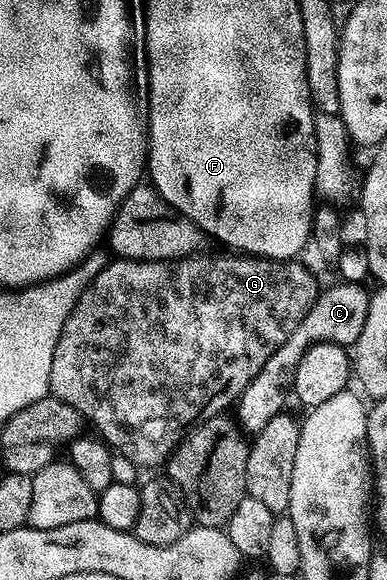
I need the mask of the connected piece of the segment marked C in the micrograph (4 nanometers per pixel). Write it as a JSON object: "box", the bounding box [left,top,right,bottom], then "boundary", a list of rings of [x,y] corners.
{"box":[236,280,370,435],"boundary":[[[339,280],[337,282],[338,285],[330,285],[321,290],[318,294],[318,298],[314,300],[312,303],[312,307],[308,311],[308,315],[304,315],[304,319],[300,319],[300,324],[296,326],[296,331],[292,331],[292,335],[288,335],[288,339],[284,339],[284,343],[280,343],[280,347],[276,347],[276,351],[272,355],[272,359],[268,359],[268,363],[264,363],[264,367],[260,367],[260,371],[256,375],[256,379],[252,379],[252,383],[248,383],[248,387],[245,391],[238,396],[237,402],[236,402],[236,410],[238,409],[238,419],[236,417],[237,424],[241,426],[243,425],[244,428],[247,429],[248,433],[250,435],[253,435],[255,433],[258,433],[260,430],[262,430],[266,424],[268,423],[268,419],[272,419],[275,415],[277,415],[280,412],[283,412],[287,408],[286,406],[286,393],[288,397],[288,390],[293,386],[294,383],[294,369],[298,364],[300,363],[300,359],[302,356],[304,356],[305,353],[307,353],[313,345],[319,345],[320,342],[324,343],[332,343],[333,345],[340,345],[343,347],[352,347],[356,343],[356,339],[360,339],[360,331],[364,331],[364,319],[368,319],[368,303],[370,302],[370,293],[365,290],[366,288],[363,284],[353,284],[348,281]]]}

